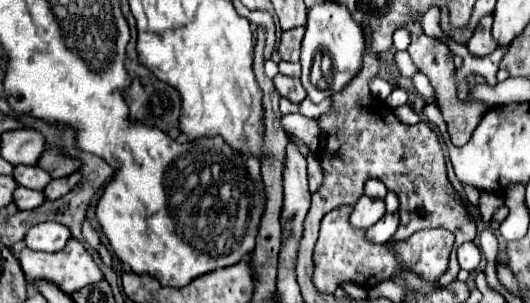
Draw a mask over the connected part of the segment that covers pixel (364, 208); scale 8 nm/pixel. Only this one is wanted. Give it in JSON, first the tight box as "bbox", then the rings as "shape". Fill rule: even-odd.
{"bbox":[351,195,385,229],"shape":[[[363,195],[351,215],[351,225],[359,229],[369,229],[375,225],[381,217],[385,215],[385,201],[383,199],[373,199],[369,195]]]}

